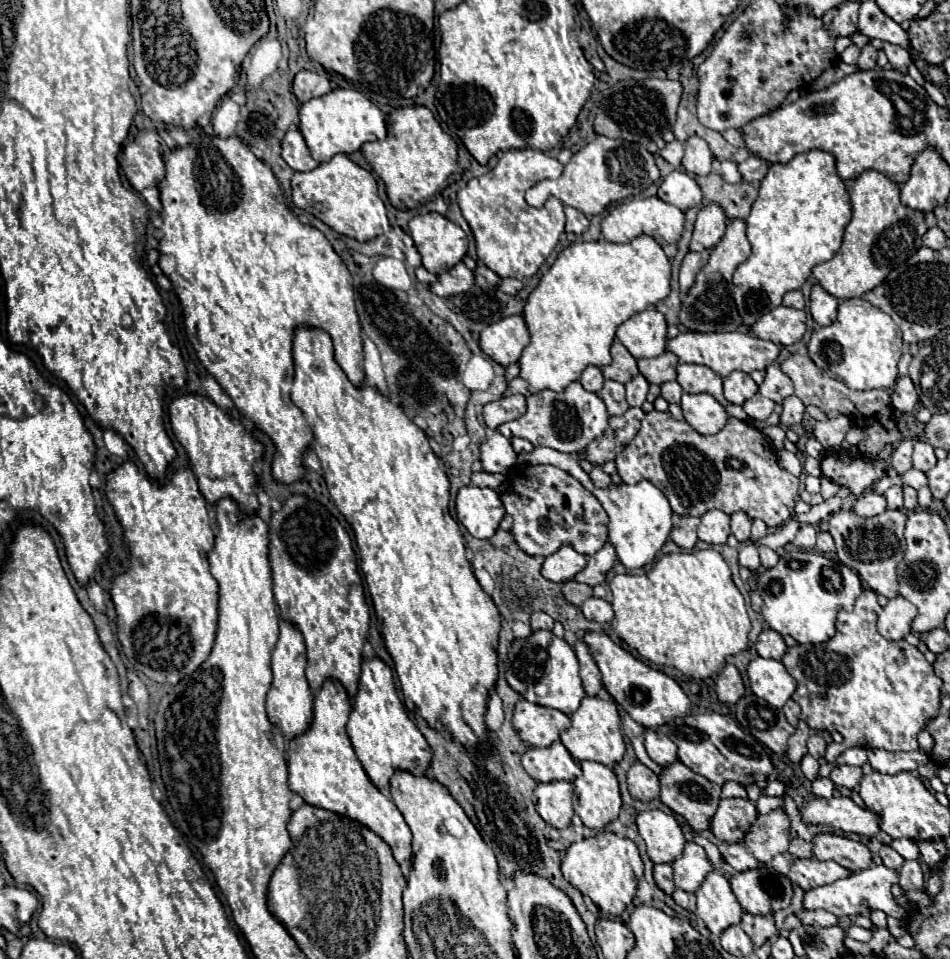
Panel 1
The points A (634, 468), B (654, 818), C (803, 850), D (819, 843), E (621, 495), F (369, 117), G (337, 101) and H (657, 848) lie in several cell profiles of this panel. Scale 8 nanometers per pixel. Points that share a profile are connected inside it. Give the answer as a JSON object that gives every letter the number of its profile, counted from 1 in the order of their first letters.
{"A":1,"B":2,"C":3,"D":4,"E":5,"F":6,"G":6,"H":2}

